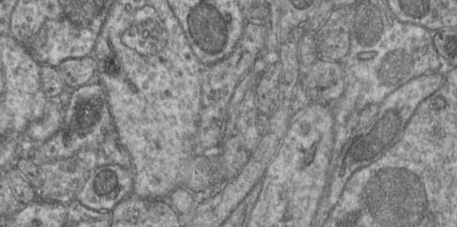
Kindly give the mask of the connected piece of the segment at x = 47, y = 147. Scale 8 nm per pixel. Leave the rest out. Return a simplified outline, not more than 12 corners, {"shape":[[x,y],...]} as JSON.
{"shape":[[100,82],[72,90],[60,129],[21,141],[36,163],[99,149],[114,129]]}

